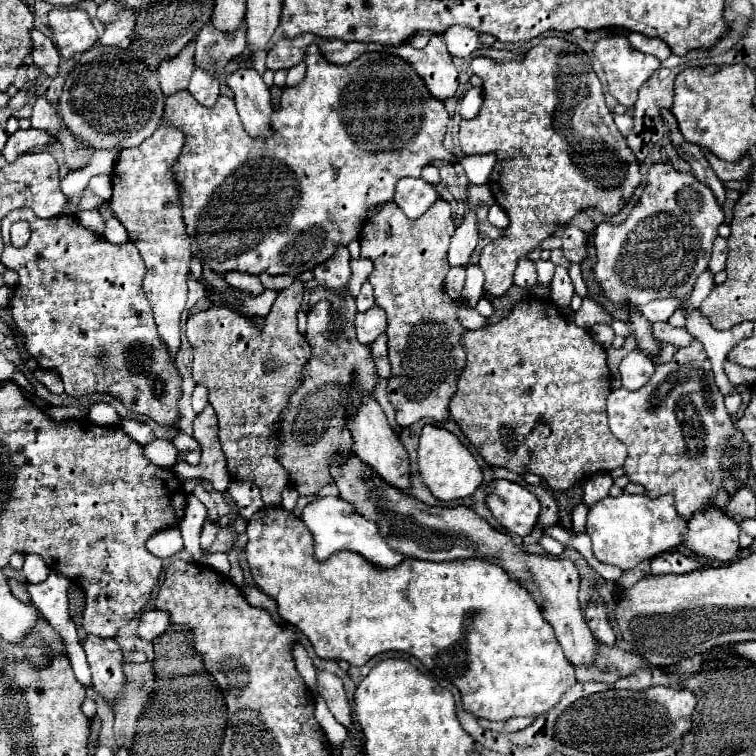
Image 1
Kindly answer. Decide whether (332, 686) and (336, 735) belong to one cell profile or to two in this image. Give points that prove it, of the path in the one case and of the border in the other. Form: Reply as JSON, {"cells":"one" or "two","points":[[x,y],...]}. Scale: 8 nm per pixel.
{"cells":"two","points":[[317,695],[322,696],[331,714],[350,731]]}

